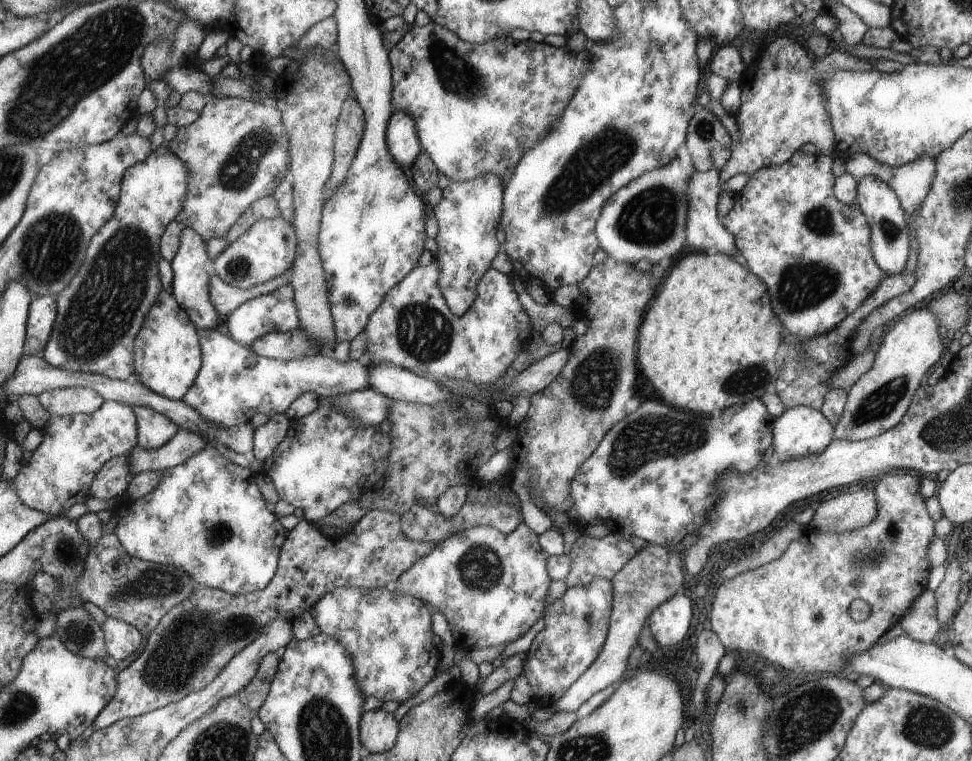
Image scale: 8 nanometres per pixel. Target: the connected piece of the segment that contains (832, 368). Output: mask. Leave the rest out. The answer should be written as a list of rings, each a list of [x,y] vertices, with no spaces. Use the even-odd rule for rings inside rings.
[[[901,273],[889,274],[888,278],[881,282],[878,290],[858,310],[849,314],[836,329],[815,337],[787,334],[784,344],[781,346],[779,373],[776,382],[774,382],[776,384],[776,394],[784,404],[784,408],[788,410],[805,406],[817,411],[820,410],[826,402],[827,395],[834,390],[828,385],[830,378],[846,366],[855,355],[853,353],[853,342],[859,326],[874,309],[892,301],[894,297],[907,293],[914,286],[914,283],[915,273],[907,276]]]

